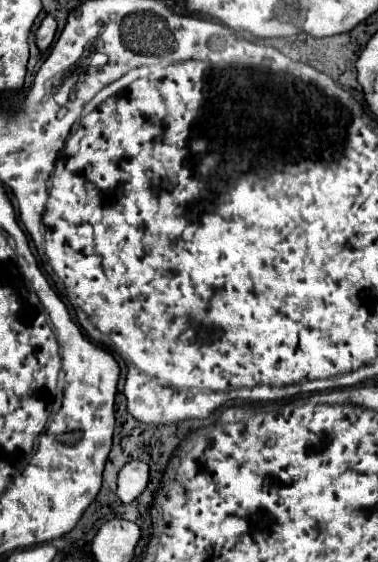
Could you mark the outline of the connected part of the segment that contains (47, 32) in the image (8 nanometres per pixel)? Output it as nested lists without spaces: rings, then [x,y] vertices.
[[[45,18],[41,22],[41,26],[37,28],[37,34],[35,34],[35,44],[39,46],[39,50],[47,50],[55,38],[55,32],[57,32],[57,22],[55,18]]]

